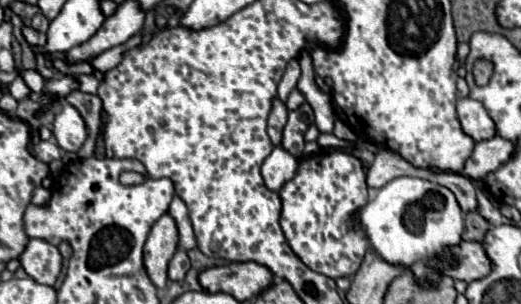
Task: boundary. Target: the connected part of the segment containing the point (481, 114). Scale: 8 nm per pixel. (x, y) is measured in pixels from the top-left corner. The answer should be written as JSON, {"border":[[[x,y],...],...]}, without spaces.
{"border":[[[461,98],[457,102],[457,114],[461,120],[463,130],[475,140],[491,140],[497,134],[495,122],[491,120],[489,112],[485,110],[485,106],[473,98]]]}

